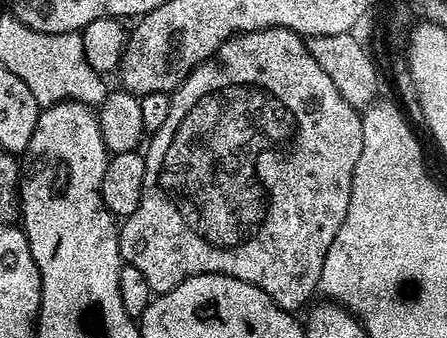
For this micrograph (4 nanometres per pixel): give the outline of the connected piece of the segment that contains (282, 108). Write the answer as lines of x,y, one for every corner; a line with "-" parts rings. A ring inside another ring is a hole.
261,28
255,32
240,32
237,36
225,40
213,58
197,64
188,74
186,81
170,96
168,118
164,121
164,126
160,126
160,130
156,130
149,137
144,148
146,169
140,206
132,215
121,221
118,230
122,259
125,263
136,266
136,270
140,270
144,278
148,278
148,286
154,294
172,290
180,286
180,282
193,276
224,274
258,285
264,290
264,294
272,297
285,312
297,313
298,308
305,309
311,303
310,295
318,292
320,270
324,270
328,246
332,246
336,230
344,226
352,194
352,178
356,162
360,162
360,150
364,150
364,130
359,109
350,106
340,96
335,83
316,59
312,58
307,41
303,37
287,28

